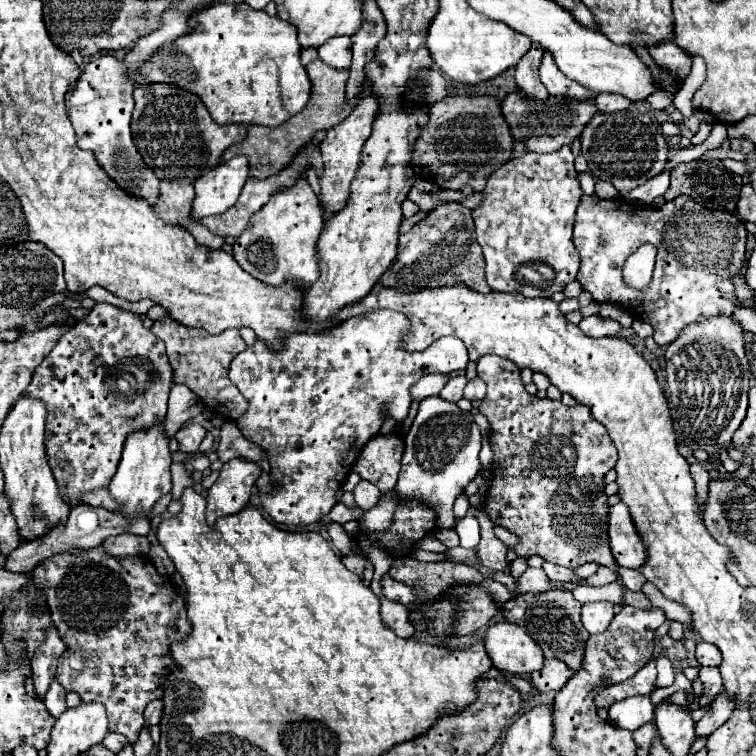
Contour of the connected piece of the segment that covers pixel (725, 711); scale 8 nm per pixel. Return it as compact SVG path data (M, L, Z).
M718 692L718 696L712 700L702 720L696 724L696 736L712 734L718 726L722 726L732 716L732 710L734 710L732 698L728 698L728 694L724 692Z

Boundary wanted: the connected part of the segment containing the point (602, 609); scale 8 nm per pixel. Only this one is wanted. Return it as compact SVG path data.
M588 602L582 606L582 622L590 634L600 634L614 618L612 602Z

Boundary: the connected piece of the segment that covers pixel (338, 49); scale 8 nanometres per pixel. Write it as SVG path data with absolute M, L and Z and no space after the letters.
M336 36L318 48L320 60L332 68L350 68L350 36Z

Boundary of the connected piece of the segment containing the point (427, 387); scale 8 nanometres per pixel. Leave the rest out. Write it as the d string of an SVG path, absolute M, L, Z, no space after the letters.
M426 374L412 386L412 398L422 400L428 396L438 396L440 390L446 386L448 376L446 374Z

